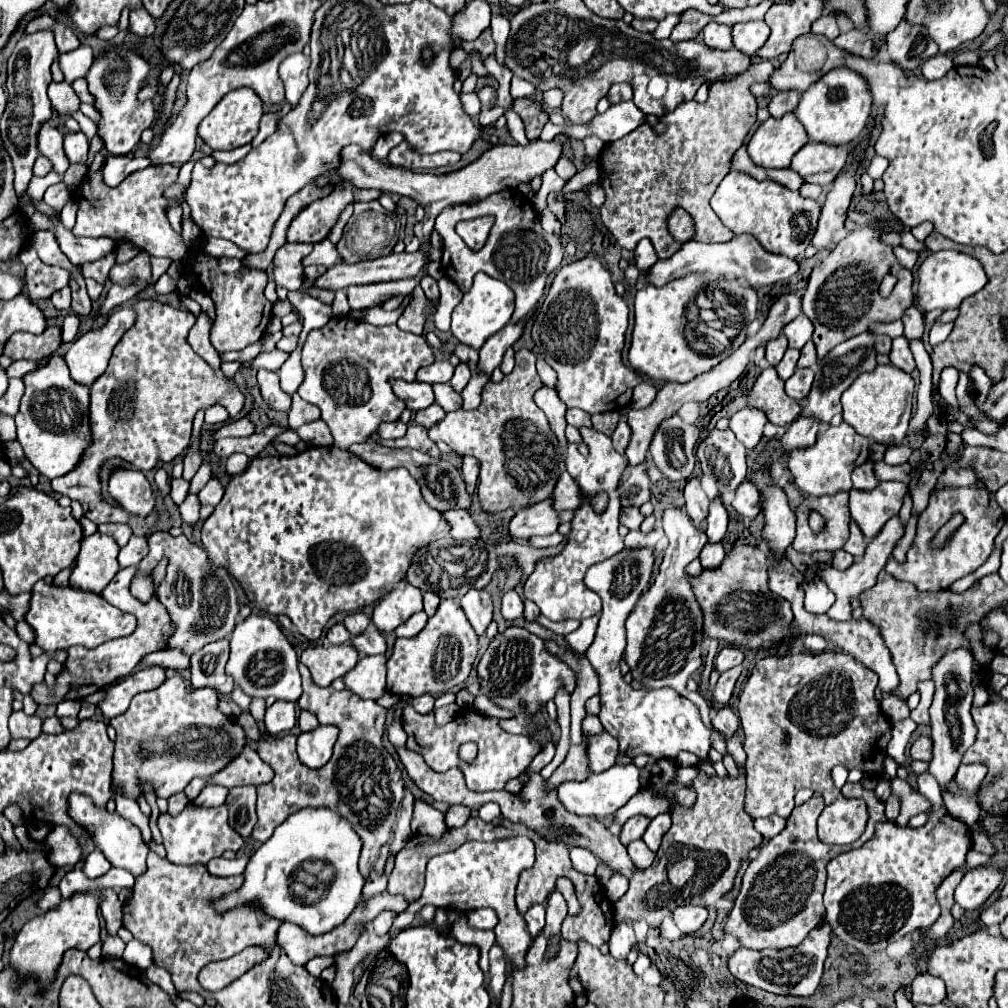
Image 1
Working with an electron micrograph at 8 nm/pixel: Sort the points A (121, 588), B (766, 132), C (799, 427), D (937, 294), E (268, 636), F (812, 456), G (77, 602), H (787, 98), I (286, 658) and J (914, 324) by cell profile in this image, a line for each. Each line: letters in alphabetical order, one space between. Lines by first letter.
A
B
C
D
E I
F
G
H
J

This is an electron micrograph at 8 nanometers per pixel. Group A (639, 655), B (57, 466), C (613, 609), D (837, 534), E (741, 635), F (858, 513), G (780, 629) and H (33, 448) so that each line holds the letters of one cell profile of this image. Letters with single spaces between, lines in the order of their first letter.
A
B H
C
D
E G
F

